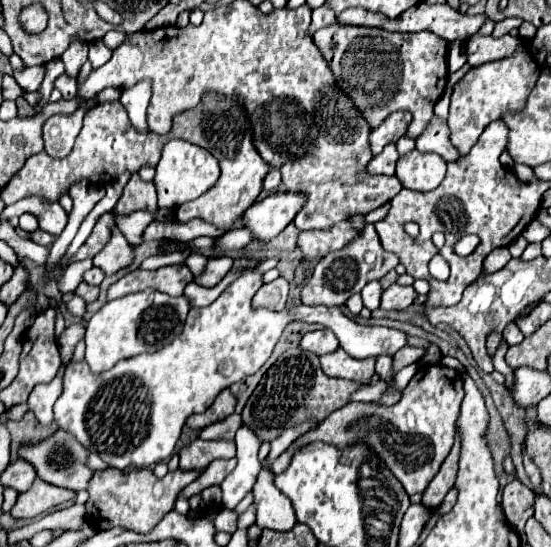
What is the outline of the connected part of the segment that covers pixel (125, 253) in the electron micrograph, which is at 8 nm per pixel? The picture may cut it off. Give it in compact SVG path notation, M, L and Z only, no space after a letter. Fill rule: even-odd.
M113 230L111 240L107 242L107 246L93 258L93 264L97 268L101 268L105 274L115 274L117 270L129 266L133 260L133 248L131 244L125 240L125 236L117 230Z

